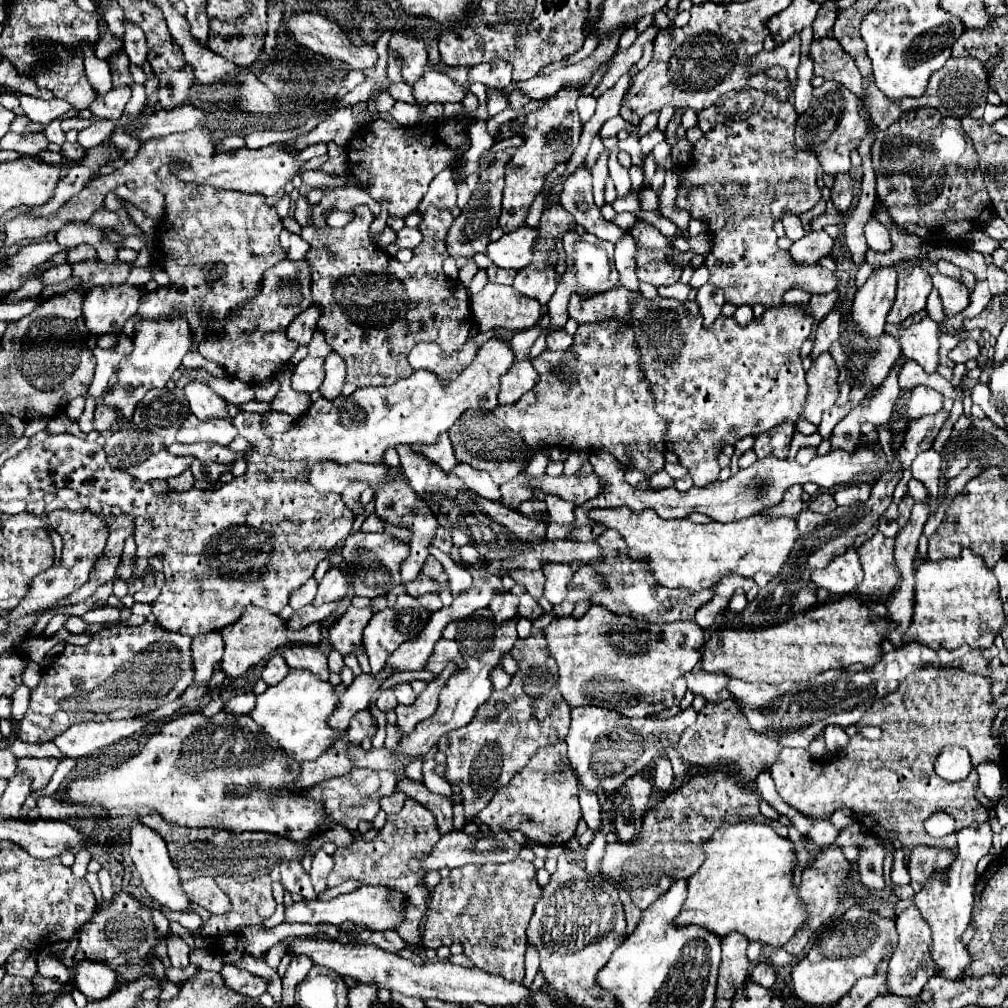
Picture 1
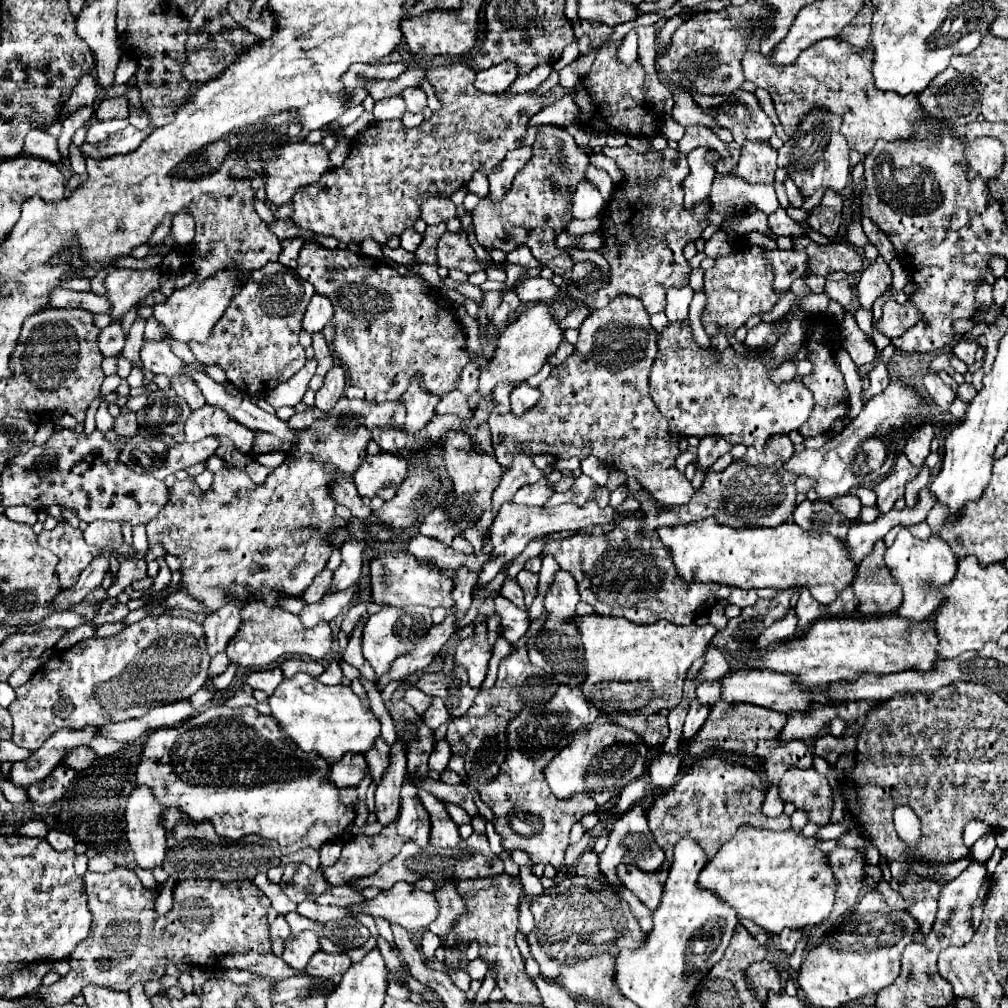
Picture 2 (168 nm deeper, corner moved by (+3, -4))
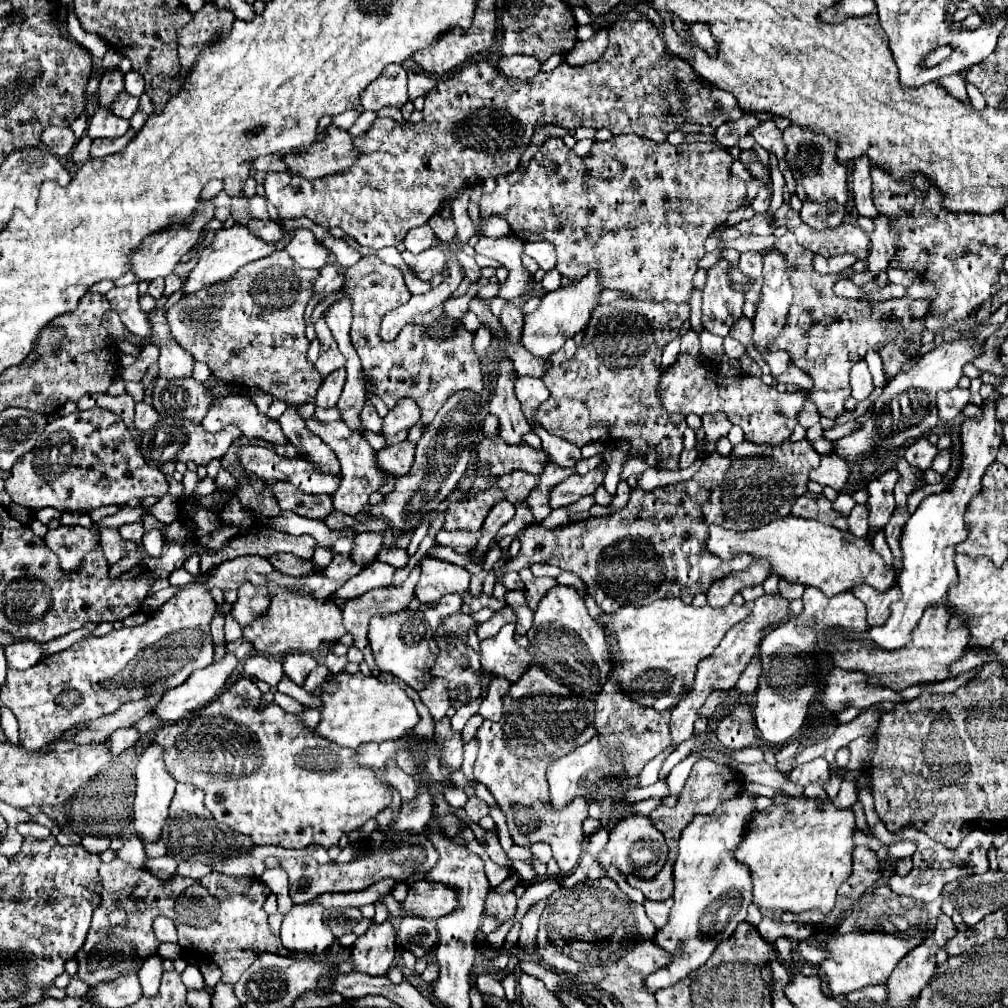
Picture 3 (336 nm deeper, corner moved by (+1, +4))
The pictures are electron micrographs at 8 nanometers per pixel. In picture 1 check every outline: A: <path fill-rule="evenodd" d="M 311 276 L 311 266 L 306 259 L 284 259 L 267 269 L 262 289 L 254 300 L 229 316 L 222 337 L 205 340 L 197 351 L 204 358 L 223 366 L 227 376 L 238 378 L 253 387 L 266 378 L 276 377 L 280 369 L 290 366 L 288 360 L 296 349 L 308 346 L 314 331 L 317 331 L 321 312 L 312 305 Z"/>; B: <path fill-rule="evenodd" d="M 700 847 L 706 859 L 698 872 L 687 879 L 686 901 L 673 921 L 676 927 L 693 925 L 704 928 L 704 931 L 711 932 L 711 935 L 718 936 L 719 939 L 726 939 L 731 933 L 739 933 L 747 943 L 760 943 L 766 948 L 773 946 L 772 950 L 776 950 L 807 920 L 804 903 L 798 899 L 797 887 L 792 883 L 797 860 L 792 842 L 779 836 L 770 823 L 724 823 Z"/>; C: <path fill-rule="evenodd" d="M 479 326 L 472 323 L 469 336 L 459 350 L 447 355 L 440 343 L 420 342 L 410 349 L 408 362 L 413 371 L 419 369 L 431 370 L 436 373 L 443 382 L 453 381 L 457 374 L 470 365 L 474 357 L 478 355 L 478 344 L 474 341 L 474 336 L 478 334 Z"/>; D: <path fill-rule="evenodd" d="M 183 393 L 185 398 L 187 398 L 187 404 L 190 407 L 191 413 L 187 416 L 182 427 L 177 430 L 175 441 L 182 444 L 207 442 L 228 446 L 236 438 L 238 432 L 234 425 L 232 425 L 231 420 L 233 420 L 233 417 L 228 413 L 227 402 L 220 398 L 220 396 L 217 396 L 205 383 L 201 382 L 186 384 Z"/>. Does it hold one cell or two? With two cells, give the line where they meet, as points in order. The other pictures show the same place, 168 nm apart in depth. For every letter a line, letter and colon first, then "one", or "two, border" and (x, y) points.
A: two, border (311, 305), (300, 312), (285, 329), (285, 335), (299, 345)
B: one
C: one
D: two, border (190, 413), (193, 413), (202, 421), (213, 418), (230, 420)

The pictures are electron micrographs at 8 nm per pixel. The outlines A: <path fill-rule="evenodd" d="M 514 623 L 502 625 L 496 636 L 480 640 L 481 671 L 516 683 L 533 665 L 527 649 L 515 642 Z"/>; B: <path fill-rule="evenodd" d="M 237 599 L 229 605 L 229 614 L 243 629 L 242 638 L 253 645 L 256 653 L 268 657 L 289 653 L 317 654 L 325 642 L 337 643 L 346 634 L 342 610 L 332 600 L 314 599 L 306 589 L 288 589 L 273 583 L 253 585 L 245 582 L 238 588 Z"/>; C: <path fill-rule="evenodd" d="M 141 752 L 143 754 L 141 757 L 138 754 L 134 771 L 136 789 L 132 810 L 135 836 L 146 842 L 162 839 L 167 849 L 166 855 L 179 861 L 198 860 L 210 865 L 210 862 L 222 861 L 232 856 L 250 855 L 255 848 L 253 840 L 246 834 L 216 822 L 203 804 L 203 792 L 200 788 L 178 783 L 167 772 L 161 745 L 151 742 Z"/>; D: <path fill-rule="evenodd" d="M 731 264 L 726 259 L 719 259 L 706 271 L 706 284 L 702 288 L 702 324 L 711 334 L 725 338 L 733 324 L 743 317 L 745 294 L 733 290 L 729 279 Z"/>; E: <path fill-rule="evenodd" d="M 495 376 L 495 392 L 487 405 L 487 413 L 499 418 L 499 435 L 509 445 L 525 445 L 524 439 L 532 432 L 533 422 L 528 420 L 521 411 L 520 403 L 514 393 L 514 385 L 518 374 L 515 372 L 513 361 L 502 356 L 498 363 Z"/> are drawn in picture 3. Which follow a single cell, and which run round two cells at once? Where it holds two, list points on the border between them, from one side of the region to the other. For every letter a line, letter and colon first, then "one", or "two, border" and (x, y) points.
A: one
B: two, border (268, 583), (267, 595), (269, 605), (266, 611), (261, 617), (242, 628)
C: two, border (177, 782), (169, 804), (168, 818), (164, 823), (160, 838)
D: one
E: one

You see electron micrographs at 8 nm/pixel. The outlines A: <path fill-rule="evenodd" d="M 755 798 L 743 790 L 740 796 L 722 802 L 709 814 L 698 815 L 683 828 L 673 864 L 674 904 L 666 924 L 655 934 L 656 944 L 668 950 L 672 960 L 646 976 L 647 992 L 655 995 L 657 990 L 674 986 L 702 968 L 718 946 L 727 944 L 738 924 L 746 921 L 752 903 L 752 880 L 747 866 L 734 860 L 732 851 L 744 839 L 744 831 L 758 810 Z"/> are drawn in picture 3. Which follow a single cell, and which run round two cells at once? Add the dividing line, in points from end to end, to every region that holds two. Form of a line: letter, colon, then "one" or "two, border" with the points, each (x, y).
A: one

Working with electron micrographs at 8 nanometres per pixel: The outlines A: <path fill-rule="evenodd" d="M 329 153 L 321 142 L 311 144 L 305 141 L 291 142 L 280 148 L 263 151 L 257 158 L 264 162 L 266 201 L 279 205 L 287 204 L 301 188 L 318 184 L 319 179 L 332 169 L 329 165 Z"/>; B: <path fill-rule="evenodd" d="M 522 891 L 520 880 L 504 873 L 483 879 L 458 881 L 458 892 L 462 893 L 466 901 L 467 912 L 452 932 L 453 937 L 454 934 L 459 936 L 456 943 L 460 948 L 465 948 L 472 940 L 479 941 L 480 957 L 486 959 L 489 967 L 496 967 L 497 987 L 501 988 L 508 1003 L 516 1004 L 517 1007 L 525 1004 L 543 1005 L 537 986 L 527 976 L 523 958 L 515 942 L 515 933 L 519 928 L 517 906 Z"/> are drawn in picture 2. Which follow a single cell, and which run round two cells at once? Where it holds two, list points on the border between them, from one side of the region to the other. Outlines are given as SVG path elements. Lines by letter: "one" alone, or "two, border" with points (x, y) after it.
A: one
B: one

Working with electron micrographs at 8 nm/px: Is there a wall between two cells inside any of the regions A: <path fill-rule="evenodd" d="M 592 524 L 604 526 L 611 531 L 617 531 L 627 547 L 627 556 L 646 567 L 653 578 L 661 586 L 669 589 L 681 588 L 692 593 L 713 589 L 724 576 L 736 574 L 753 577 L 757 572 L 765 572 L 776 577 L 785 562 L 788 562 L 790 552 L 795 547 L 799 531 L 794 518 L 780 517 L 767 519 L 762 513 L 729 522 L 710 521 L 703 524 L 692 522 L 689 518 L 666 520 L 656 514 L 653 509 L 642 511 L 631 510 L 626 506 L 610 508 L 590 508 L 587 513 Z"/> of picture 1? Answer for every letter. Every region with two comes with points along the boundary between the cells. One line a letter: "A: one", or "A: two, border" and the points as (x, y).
A: one

